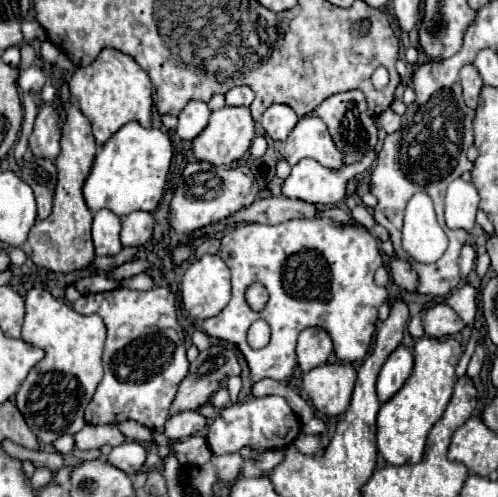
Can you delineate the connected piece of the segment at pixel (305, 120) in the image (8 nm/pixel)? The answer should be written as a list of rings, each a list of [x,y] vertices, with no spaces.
[[[306,115],[298,121],[298,125],[292,129],[284,145],[280,145],[280,155],[290,165],[296,165],[304,157],[316,159],[320,165],[332,169],[344,165],[326,125],[322,123],[322,119],[314,115]]]

